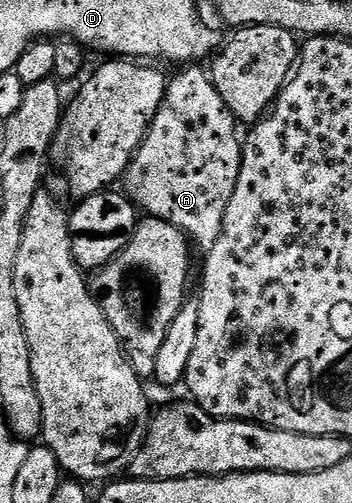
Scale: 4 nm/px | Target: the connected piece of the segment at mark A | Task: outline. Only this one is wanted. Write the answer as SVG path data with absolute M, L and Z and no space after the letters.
M185 67L177 71L180 73L176 77L173 75L169 79L158 114L152 119L139 150L124 171L122 188L129 200L143 211L145 208L148 216L156 216L159 220L170 222L175 228L181 228L195 247L197 244L202 250L209 250L222 234L226 210L234 198L234 188L238 186L240 168L244 164L244 146L242 132L240 136L236 129L236 115L222 100L222 94L216 89L211 75L200 68L203 67Z

